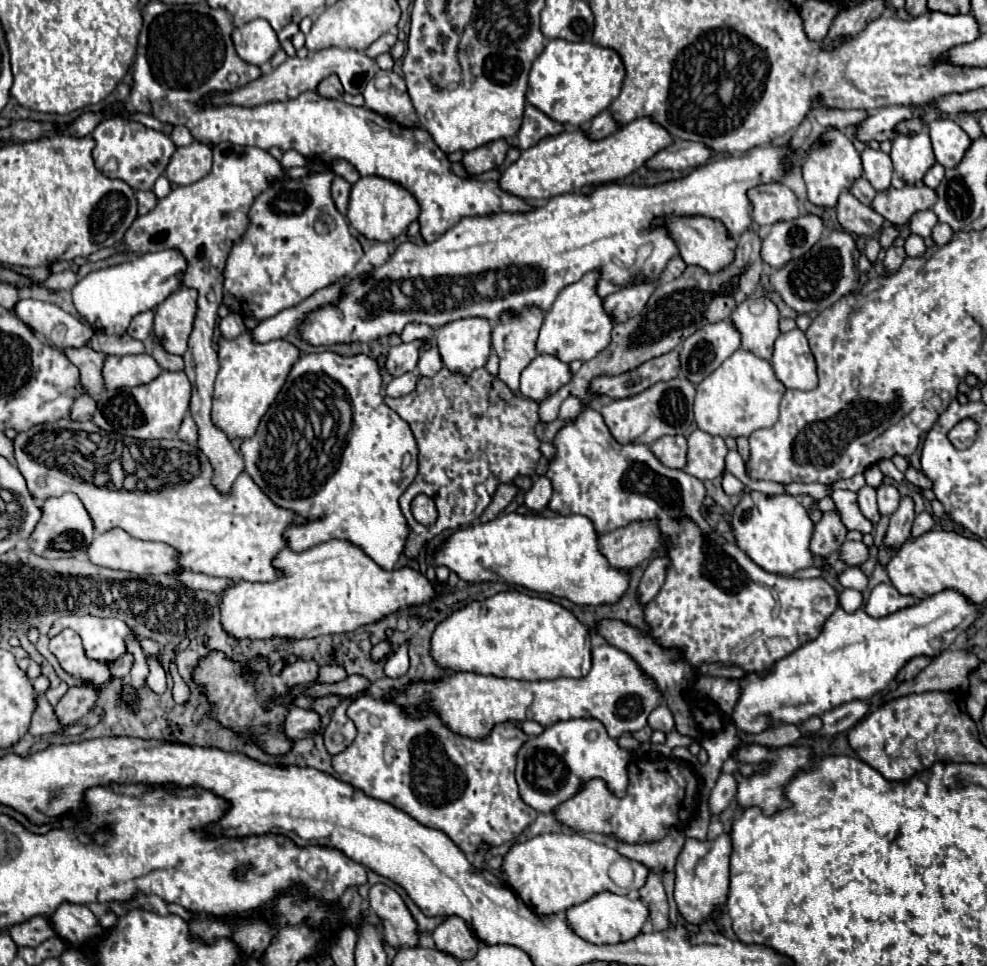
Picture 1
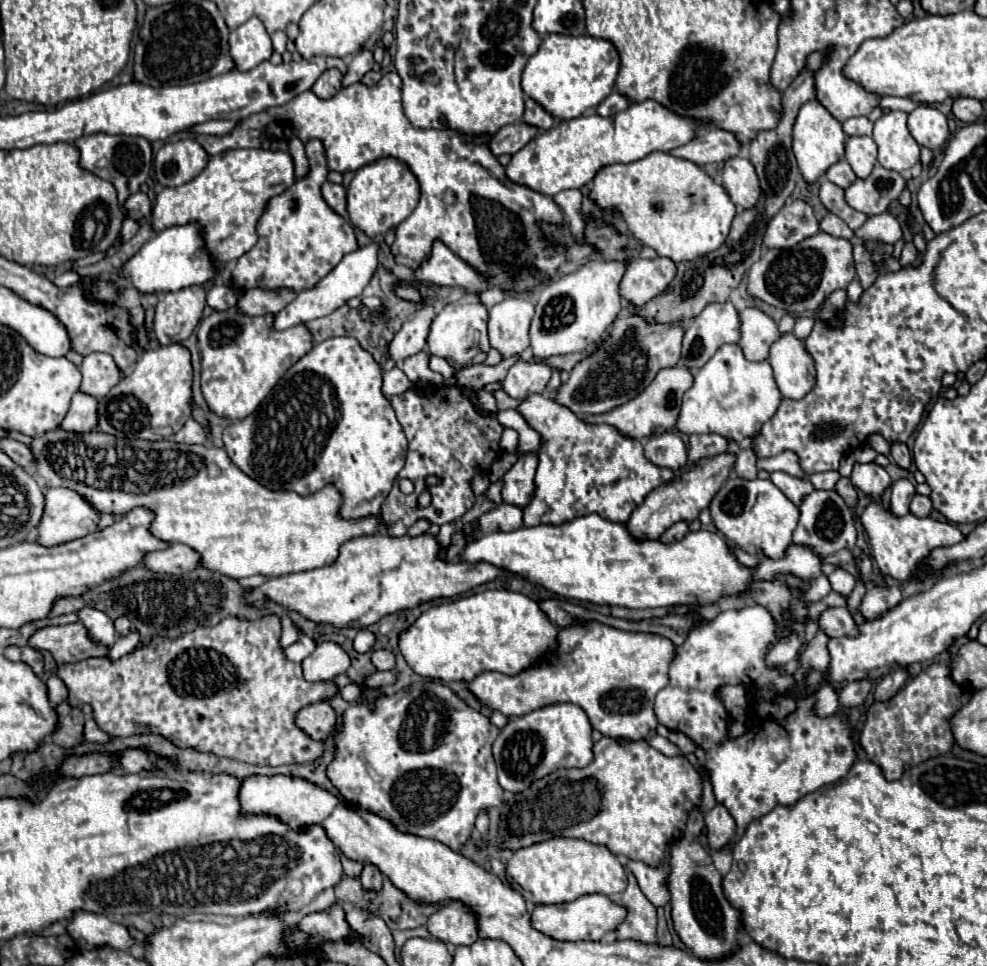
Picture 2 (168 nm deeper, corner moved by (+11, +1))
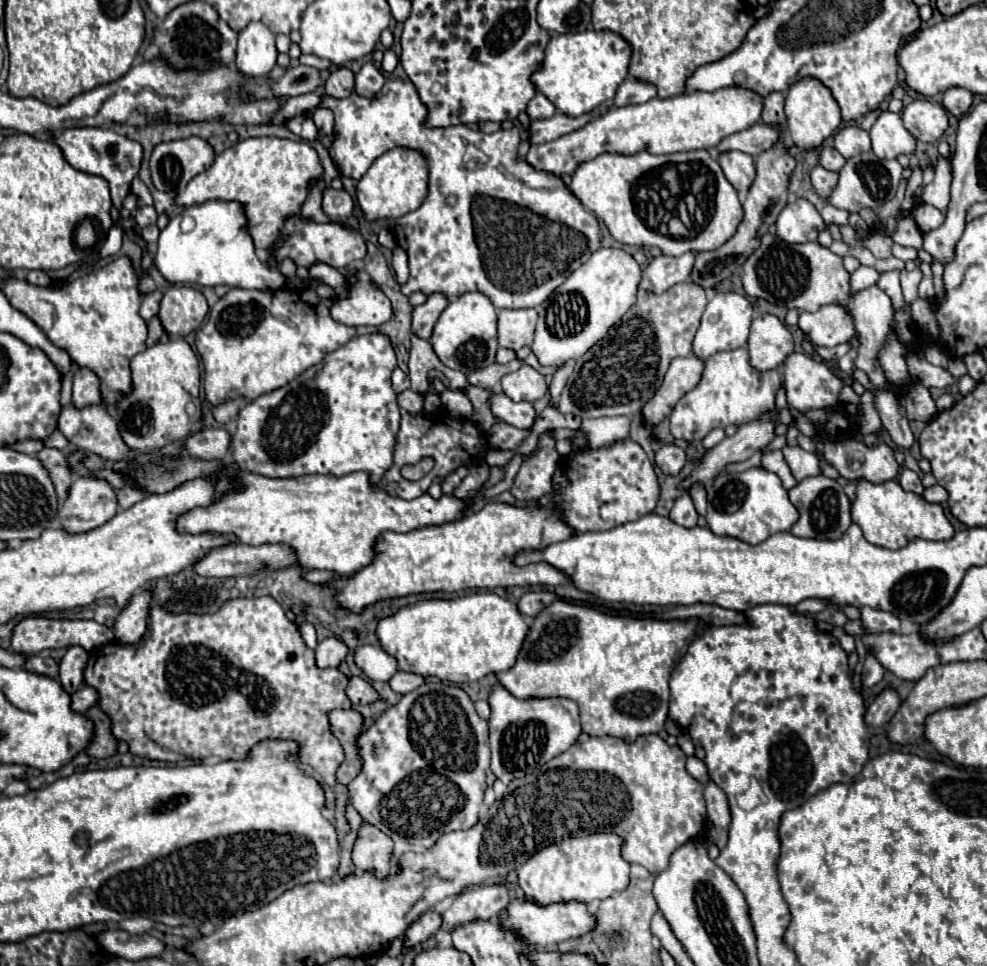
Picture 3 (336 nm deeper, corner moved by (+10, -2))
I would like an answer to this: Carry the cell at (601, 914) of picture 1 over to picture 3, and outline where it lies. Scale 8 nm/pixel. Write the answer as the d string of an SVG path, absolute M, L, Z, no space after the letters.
M513 900L509 904L509 916L505 920L505 928L515 932L519 938L527 940L531 946L537 946L541 950L547 950L563 940L569 938L579 938L585 936L587 932L591 932L597 926L597 918L595 914L591 914L587 910L587 906L583 902L557 902L557 904L537 904L537 902L521 902L521 900Z

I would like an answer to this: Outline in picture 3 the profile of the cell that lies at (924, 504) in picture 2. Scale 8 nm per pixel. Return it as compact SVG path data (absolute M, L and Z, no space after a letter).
M931 486L931 488L925 488L923 500L927 500L929 504L943 504L947 500L947 492L941 486Z

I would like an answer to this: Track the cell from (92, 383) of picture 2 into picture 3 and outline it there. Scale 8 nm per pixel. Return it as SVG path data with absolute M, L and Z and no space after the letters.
M77 368L73 378L73 404L77 408L101 404L101 380L89 368Z

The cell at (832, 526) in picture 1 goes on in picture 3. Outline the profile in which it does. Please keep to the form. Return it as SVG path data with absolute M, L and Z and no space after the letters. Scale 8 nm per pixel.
M813 476L801 480L793 490L789 490L789 500L799 510L799 520L791 528L795 536L803 538L819 538L819 540L839 540L851 524L851 504L843 492L843 486L837 480L827 476Z

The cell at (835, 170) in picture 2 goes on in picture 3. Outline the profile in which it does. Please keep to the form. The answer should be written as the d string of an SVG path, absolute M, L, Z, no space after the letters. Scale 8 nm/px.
M823 146L821 148L821 166L825 170L831 170L831 172L841 172L841 168L845 166L845 158L841 158L841 154L837 154L835 148L829 148L829 146Z

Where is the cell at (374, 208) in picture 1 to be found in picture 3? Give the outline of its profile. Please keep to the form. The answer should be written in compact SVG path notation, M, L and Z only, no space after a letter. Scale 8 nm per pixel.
M393 148L381 154L357 184L357 204L369 222L397 220L421 206L427 194L427 166L421 152Z

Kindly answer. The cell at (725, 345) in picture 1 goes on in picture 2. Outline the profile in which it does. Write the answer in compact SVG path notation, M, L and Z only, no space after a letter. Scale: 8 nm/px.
M730 301L710 303L708 307L704 307L704 311L700 315L690 319L684 341L682 341L680 363L684 367L688 367L690 371L698 371L718 351L718 347L722 347L726 343L738 343L738 341L740 341L740 315L738 315L736 307Z

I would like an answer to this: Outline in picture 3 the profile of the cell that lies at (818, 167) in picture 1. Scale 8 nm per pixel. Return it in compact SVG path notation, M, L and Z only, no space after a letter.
M805 78L801 82L795 82L787 96L785 96L785 114L787 114L787 126L791 122L791 140L799 150L819 150L827 138L831 138L841 128L841 114L839 106L821 86L819 82L813 82L813 78Z

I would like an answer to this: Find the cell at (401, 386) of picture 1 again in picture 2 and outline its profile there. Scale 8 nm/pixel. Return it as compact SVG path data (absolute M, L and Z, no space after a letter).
M394 367L390 371L384 373L384 385L382 385L382 391L386 397L392 397L392 395L400 395L404 391L408 391L412 387L410 379L404 375L402 369Z

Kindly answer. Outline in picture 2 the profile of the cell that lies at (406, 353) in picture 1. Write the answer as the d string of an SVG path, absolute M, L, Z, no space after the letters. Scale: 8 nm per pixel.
M422 305L410 321L402 325L402 329L394 335L390 343L390 355L400 365L406 357L422 351L426 347L426 337L430 331L430 323L436 315L432 305Z

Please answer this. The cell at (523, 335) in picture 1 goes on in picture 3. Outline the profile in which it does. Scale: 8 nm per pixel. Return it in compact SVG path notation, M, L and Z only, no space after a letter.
M533 308L523 310L501 310L499 312L499 346L509 350L519 350L533 344L533 332L537 322L537 312Z

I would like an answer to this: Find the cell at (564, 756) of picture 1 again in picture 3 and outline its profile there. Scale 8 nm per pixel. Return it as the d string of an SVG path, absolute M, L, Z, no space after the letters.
M495 684L489 696L489 742L491 742L491 770L503 782L509 784L515 778L537 772L551 758L569 750L579 734L581 720L579 708L569 698L531 698L517 700L503 686Z

